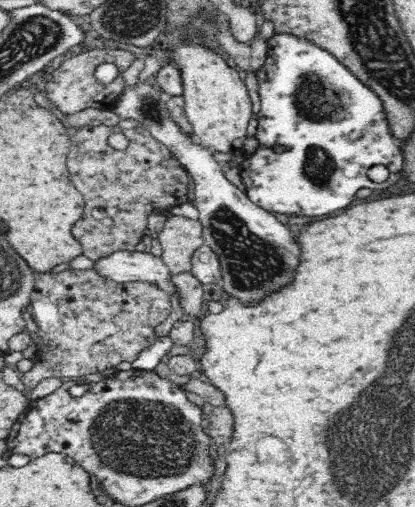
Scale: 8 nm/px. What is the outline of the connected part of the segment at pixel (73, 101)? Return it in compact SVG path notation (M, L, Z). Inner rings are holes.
M95 49L89 52L77 54L53 70L51 80L46 83L45 95L47 99L55 105L59 112L71 115L77 114L87 108L101 108L101 110L115 110L115 104L122 98L122 93L126 90L126 83L123 74L133 66L135 54L127 50L119 49ZM103 64L113 64L116 66L117 78L109 84L102 84L96 76L96 71Z

